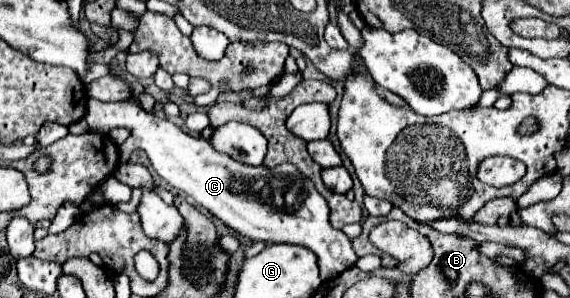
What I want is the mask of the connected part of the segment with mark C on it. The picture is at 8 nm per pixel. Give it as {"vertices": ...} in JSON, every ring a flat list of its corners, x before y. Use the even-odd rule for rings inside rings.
{"vertices":[[88,99,86,107,88,107,88,111,86,111,84,119,90,125,90,131,108,133,114,127,126,127,132,131,132,135,118,149,120,163,126,163,134,149,144,149,154,171,170,187,192,197,198,205,206,207,214,217,224,221,228,227,232,227,240,237,248,237,252,241,264,241,264,243,296,243,296,245,312,249,318,255,322,281,338,277,344,269,348,269,356,263,356,255,354,255,350,239,342,231,330,227,330,221,328,221,330,211,328,211,326,199,316,191,314,183,310,183,310,179,306,179,294,165,282,163,278,167,268,169,264,165,254,167,254,165,234,161,230,155,216,151,208,139,192,137,186,131,182,131,180,127,172,125,170,121,160,119,154,113,146,113,138,103,134,103,134,99,128,99,126,103,103,103]]}

